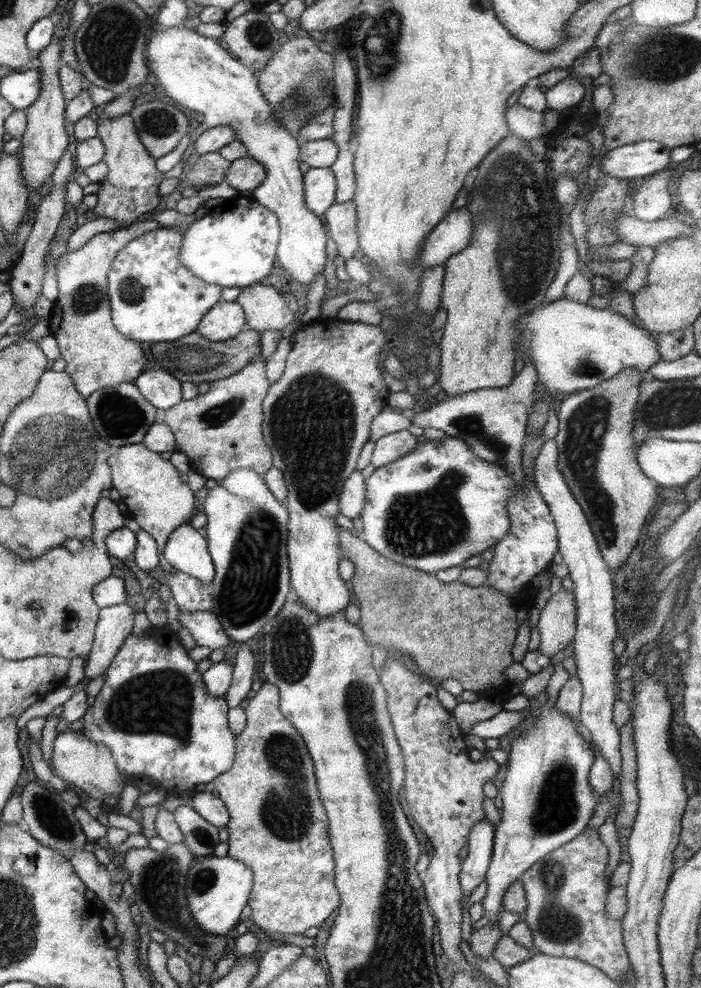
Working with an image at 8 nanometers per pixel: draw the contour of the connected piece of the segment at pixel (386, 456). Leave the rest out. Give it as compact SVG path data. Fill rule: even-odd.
M408 429L383 436L375 442L371 458L372 466L377 469L395 463L396 460L413 451L417 447L417 442L417 436L412 435Z

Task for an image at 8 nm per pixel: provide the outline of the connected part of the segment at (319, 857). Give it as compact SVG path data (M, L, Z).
M265 682L244 710L247 725L235 737L232 768L212 781L230 817L226 826L230 833L227 854L252 869L254 884L247 904L252 909L250 918L254 923L270 936L301 941L308 928L320 927L341 903L335 885L334 849L328 838L329 818L320 798L315 764L306 743L279 709L279 689Z

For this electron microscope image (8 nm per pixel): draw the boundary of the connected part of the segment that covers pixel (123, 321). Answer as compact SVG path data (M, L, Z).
M164 228L152 229L142 236L136 237L120 249L113 260L112 268L108 273L108 296L111 302L111 314L114 326L120 334L136 342L170 342L197 330L200 319L212 308L214 304L222 300L221 286L206 284L202 279L194 276L179 259L182 229Z

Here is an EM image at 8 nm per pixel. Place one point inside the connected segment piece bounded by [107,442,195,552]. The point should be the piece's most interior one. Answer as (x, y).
(158, 500)

